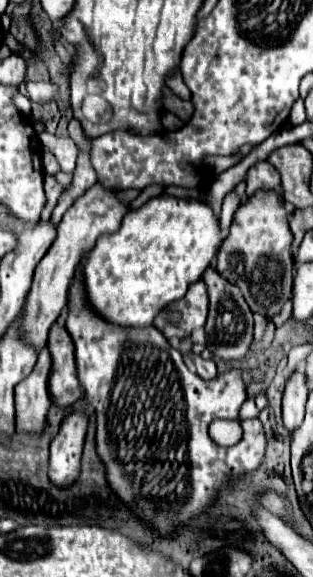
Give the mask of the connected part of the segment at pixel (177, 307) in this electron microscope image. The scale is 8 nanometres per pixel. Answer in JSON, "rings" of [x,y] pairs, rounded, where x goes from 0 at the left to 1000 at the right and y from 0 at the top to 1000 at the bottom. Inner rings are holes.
{"rings":[[[645,487],[607,494],[601,508],[575,518],[543,525],[524,539],[505,542],[492,553],[492,567],[524,577],[524,584],[601,584],[626,567],[645,567],[665,549],[665,508]]]}

